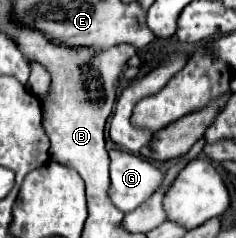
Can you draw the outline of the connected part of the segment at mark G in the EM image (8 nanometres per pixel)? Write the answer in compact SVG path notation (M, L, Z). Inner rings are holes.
M110 151L110 197L124 213L142 205L156 187L160 187L164 173L138 155L124 151Z

